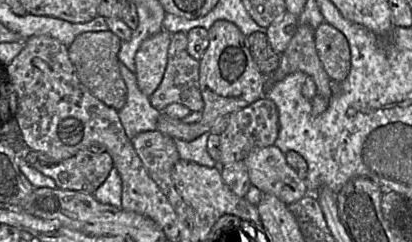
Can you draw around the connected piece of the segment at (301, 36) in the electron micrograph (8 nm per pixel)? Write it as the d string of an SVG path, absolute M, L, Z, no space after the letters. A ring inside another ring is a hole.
M300 24L288 47L281 54L279 66L268 76L268 82L283 80L294 72L304 72L310 76L317 87L317 94L324 99L332 96L331 78L325 72L315 47L315 29Z

